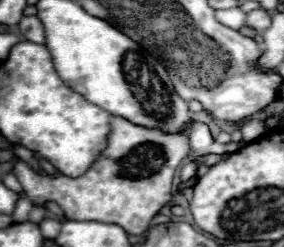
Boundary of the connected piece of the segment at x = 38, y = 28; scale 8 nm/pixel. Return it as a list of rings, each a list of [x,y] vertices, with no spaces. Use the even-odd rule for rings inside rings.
[[[24,16],[20,22],[20,32],[26,40],[36,42],[36,44],[44,44],[44,28],[36,16]]]

